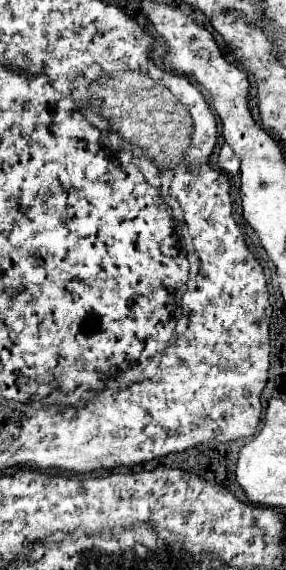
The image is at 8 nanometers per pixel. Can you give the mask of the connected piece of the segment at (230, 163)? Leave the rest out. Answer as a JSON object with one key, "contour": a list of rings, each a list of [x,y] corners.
{"contour":[[[225,143],[219,154],[216,168],[227,173],[235,175],[240,169],[240,158],[234,153],[233,149]]]}

